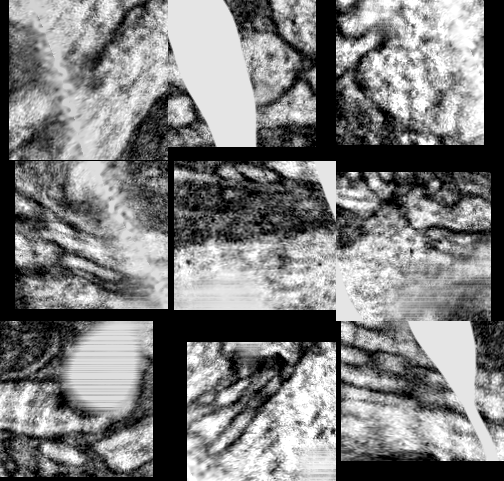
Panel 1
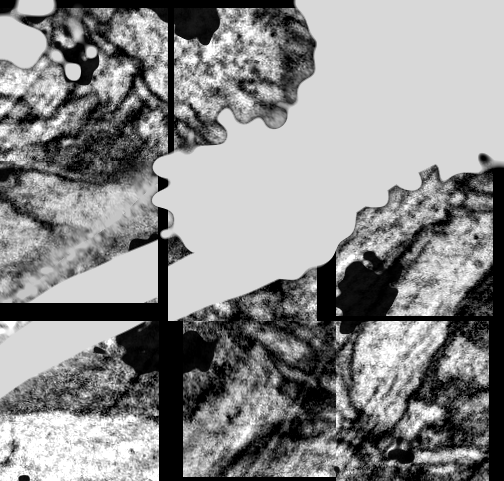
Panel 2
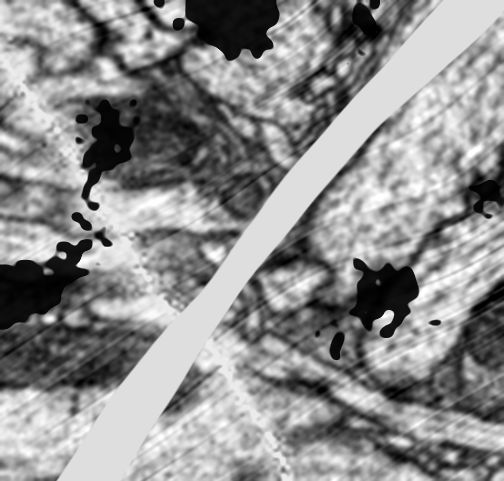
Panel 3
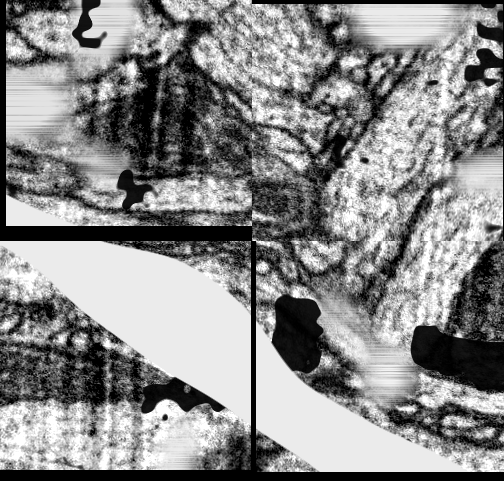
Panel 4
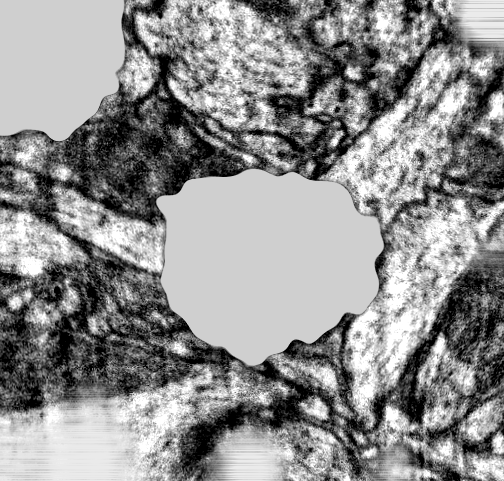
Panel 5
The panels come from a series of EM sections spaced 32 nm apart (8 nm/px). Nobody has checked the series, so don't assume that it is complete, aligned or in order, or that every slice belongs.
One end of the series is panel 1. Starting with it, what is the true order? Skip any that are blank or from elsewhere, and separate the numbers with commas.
1, 3, 4, 5, 2

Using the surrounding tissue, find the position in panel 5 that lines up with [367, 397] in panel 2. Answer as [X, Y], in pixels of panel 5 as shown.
[351, 391]

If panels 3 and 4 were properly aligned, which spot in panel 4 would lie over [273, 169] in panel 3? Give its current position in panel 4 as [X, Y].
[297, 176]

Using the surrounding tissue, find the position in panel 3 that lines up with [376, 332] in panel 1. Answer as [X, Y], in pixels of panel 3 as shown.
[35, 161]

